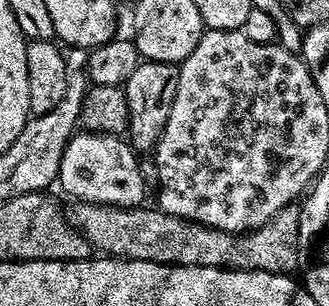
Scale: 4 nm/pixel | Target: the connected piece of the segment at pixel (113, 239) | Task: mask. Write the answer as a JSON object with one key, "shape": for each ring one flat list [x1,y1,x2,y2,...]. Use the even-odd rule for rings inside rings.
{"shape":[[76,201,73,206,72,210,67,210,68,220,100,255,119,257,125,261,270,271,289,275,297,272,302,261,298,247,300,211,295,204,278,211,278,215,274,215,262,228,253,229,251,233,218,231,214,227,201,225,198,221,187,221,163,213,158,207,123,209,113,205,95,205,89,201]]}

